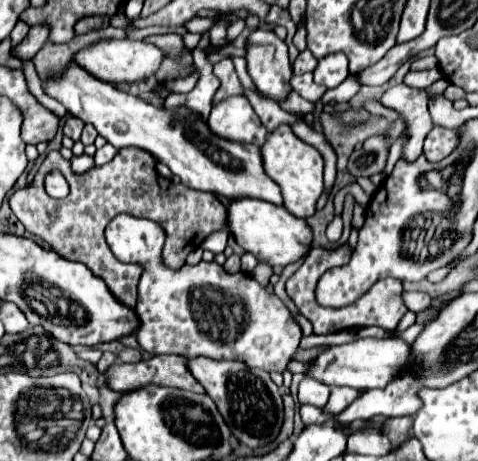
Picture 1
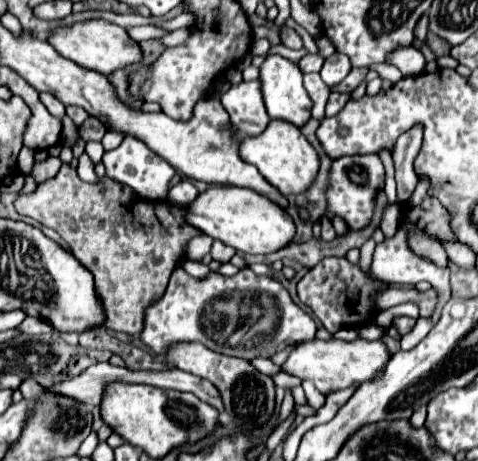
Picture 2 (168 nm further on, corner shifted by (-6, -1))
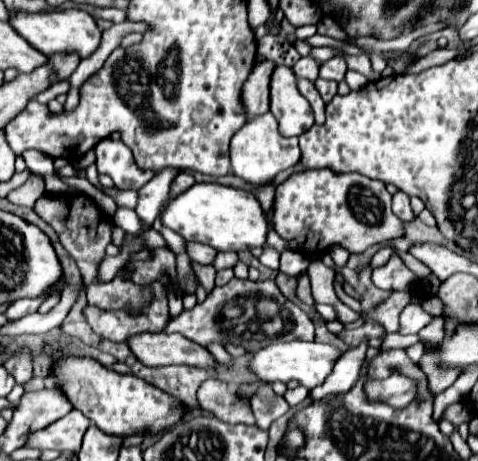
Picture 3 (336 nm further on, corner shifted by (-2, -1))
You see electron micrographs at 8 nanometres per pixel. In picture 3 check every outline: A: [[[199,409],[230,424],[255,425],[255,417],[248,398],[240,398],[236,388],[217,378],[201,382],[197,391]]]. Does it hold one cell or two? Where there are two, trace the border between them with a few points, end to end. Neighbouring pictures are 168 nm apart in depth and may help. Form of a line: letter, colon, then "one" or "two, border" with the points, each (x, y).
A: one

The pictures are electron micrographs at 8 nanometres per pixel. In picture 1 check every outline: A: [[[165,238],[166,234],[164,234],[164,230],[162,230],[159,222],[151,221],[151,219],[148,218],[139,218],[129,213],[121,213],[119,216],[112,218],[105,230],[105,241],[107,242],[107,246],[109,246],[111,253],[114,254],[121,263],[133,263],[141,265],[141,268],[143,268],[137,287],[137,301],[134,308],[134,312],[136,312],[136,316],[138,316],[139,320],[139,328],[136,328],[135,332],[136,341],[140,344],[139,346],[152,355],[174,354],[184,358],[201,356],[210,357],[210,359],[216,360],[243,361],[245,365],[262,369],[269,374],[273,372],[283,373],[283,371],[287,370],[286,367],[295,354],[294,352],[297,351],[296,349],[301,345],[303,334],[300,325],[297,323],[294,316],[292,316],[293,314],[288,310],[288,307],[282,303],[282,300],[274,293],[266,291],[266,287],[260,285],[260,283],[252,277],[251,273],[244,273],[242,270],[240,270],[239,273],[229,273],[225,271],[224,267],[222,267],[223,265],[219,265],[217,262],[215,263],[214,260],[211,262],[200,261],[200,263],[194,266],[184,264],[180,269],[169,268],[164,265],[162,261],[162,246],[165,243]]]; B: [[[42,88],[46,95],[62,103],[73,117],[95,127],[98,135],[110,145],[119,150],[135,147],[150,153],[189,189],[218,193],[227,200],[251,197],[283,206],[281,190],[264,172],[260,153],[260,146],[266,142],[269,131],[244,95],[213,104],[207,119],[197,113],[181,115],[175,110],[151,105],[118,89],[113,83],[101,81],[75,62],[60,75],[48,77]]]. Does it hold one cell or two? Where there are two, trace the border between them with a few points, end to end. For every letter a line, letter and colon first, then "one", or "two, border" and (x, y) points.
A: one
B: two, border (207, 119), (208, 127), (217, 135), (232, 140), (253, 143), (259, 147)

